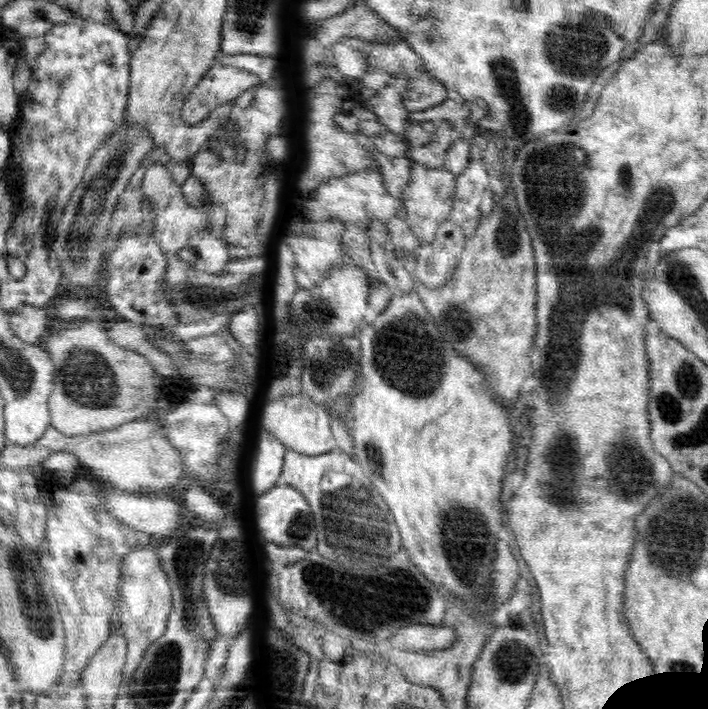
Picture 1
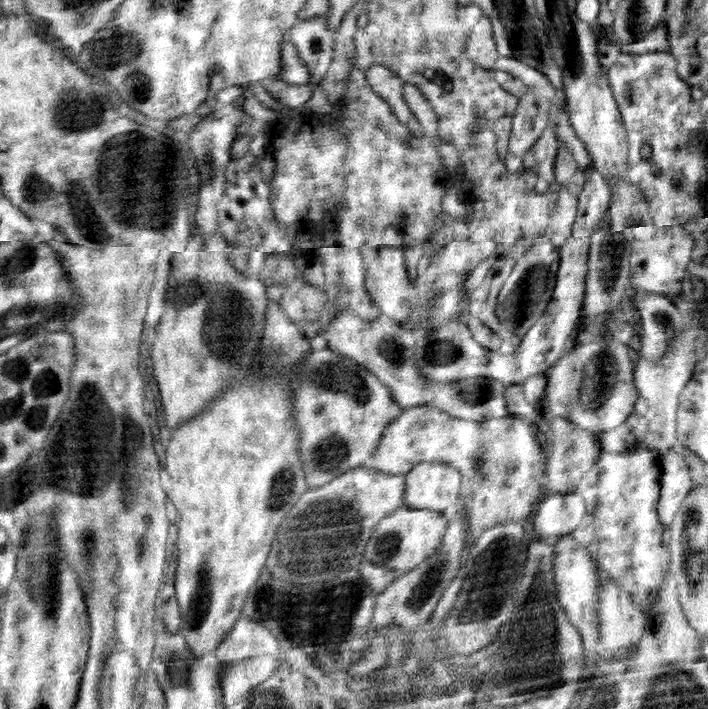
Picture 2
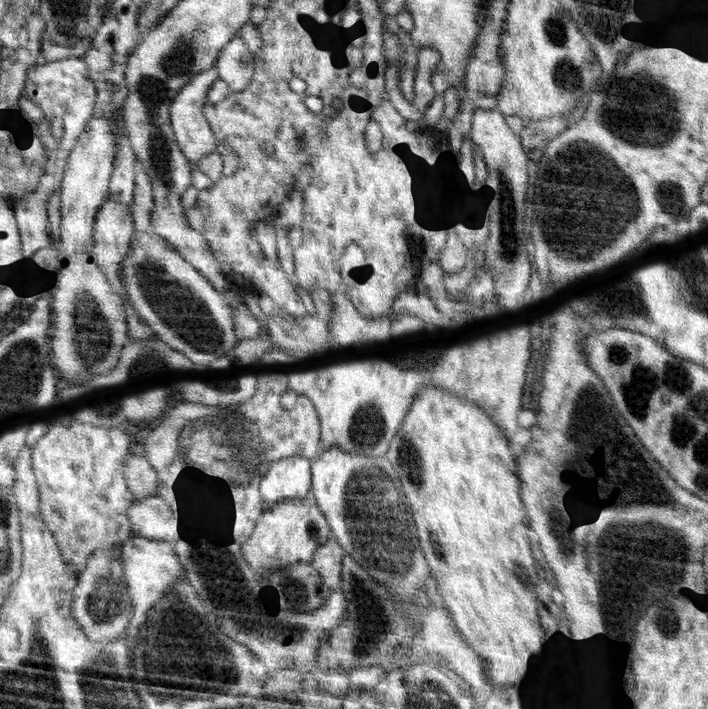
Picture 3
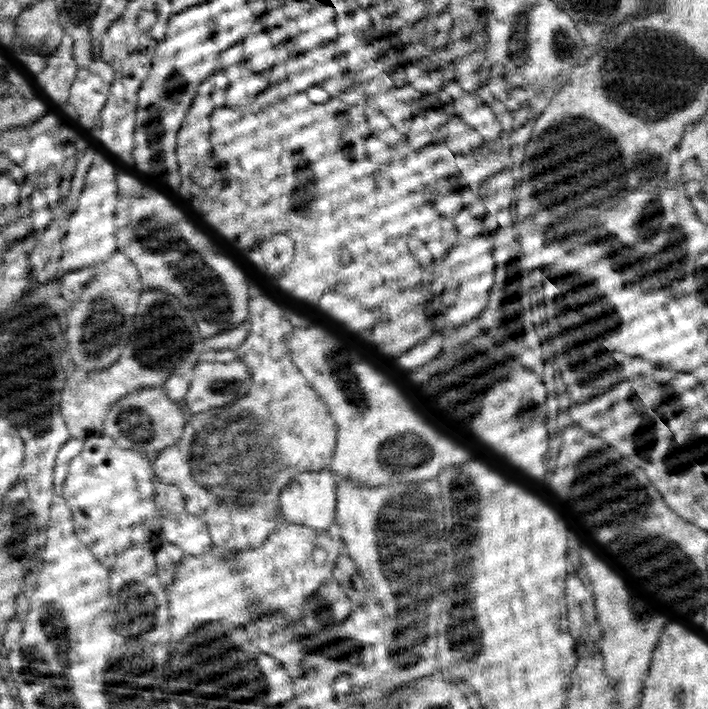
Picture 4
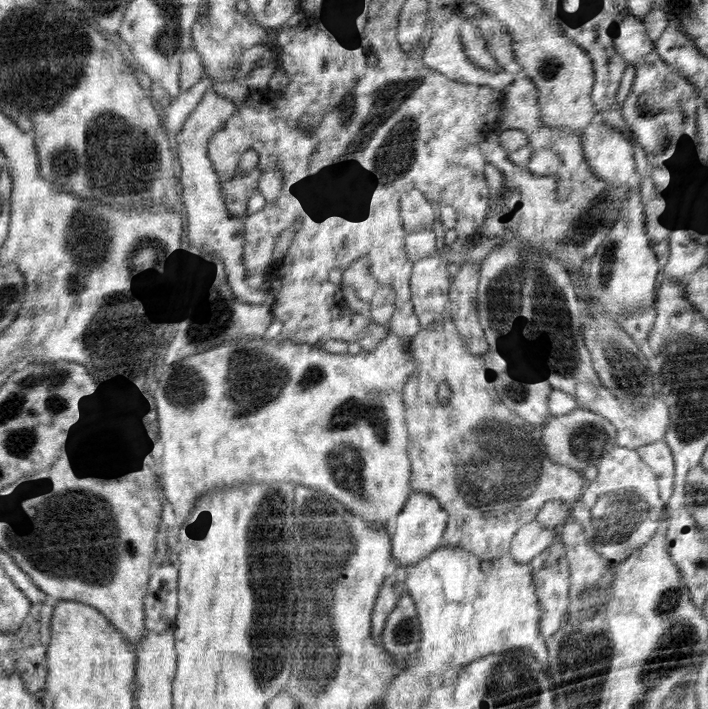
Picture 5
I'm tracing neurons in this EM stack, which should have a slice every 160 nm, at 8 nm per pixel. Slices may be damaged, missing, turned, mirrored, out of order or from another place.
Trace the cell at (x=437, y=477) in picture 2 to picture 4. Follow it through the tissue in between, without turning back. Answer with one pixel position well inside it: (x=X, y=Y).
(x=310, y=499)

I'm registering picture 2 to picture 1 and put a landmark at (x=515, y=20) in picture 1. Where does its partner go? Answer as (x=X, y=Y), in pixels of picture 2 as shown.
(x=184, y=11)

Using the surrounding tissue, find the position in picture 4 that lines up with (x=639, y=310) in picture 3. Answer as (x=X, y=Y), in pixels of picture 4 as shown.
(x=624, y=333)

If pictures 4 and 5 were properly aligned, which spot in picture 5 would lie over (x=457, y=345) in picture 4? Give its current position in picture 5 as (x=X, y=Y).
(x=256, y=317)

